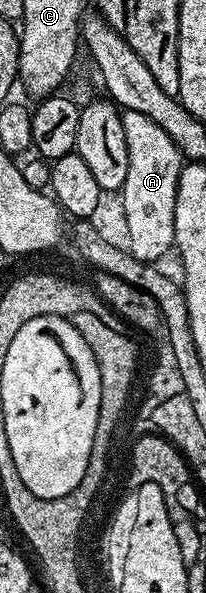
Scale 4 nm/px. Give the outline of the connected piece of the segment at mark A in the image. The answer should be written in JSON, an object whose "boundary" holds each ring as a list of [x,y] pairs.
{"boundary":[[[124,110],[121,112],[123,122],[123,138],[127,138],[127,178],[121,188],[119,199],[123,218],[127,222],[127,235],[130,236],[129,253],[140,260],[157,262],[161,255],[167,254],[174,247],[175,234],[175,194],[179,174],[183,167],[183,157],[174,142],[147,114],[139,114],[139,110]]]}

